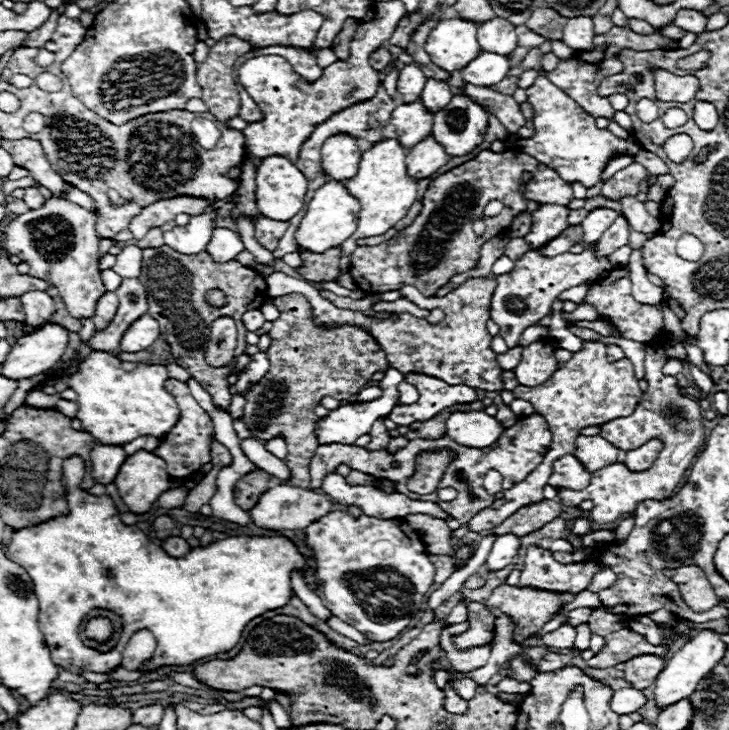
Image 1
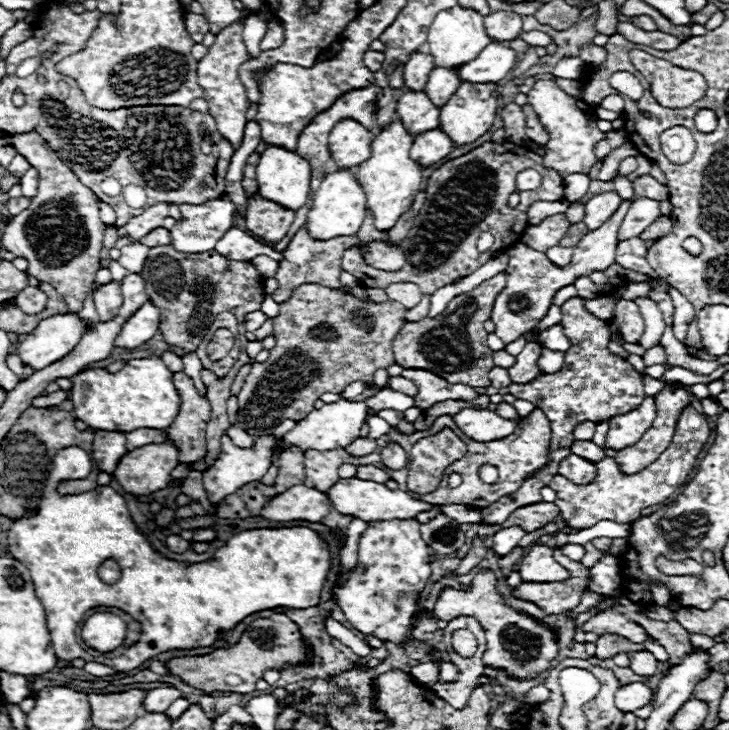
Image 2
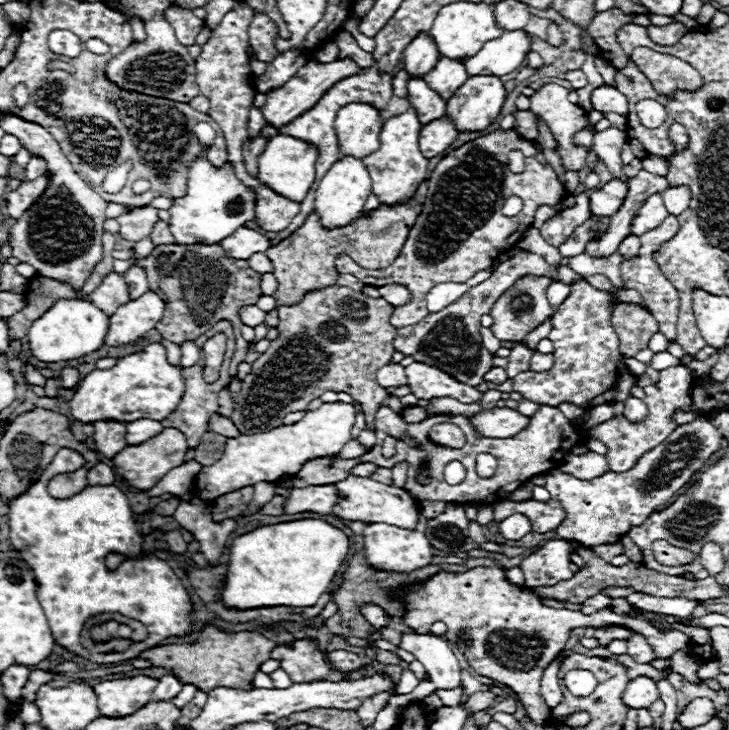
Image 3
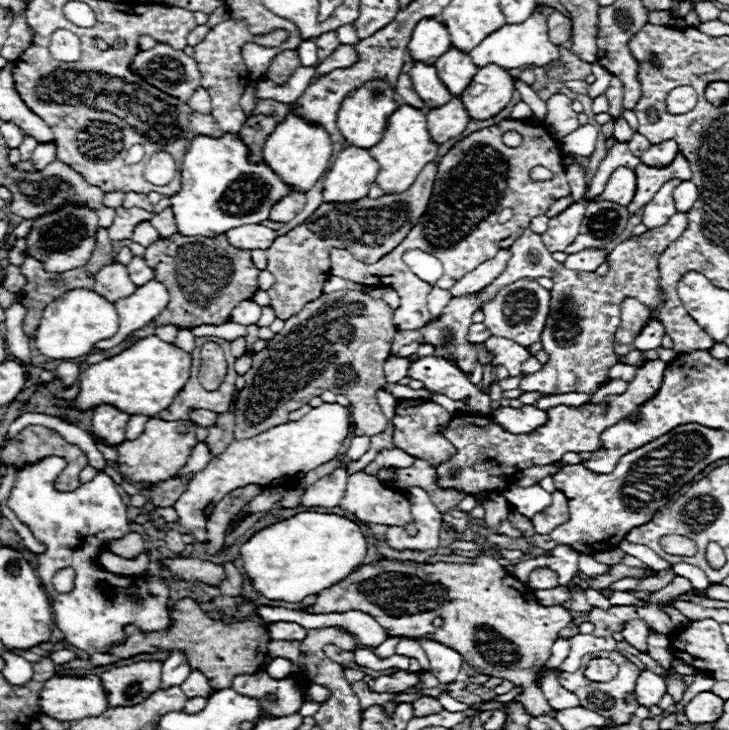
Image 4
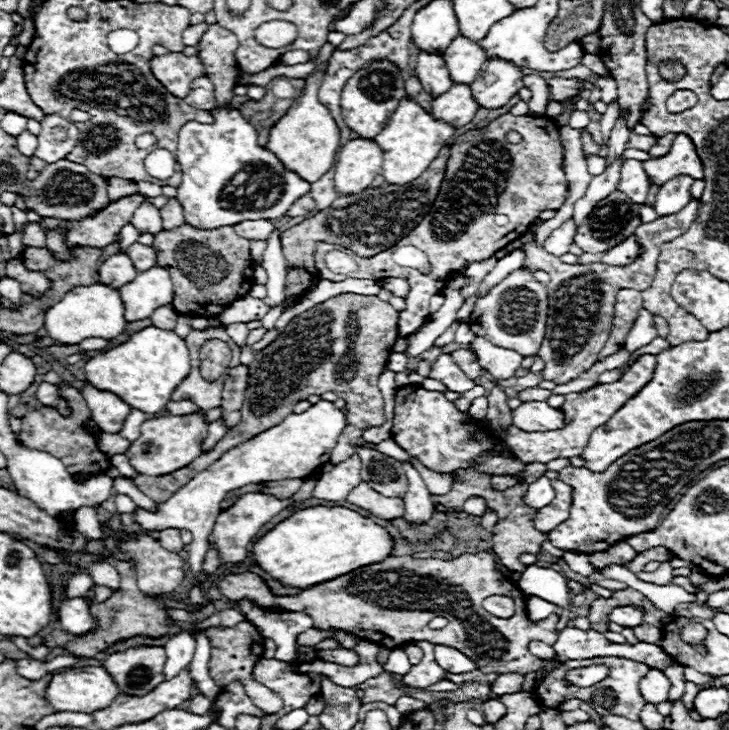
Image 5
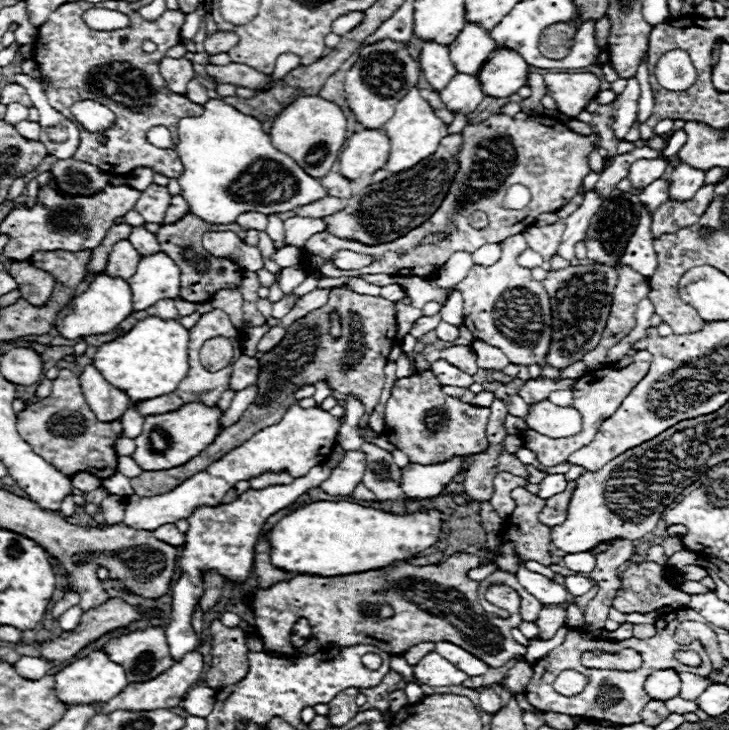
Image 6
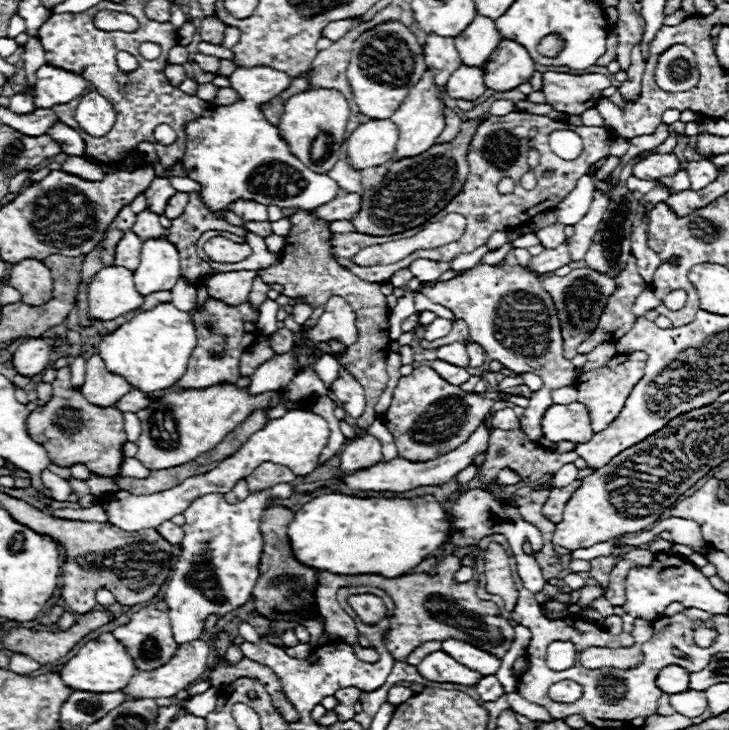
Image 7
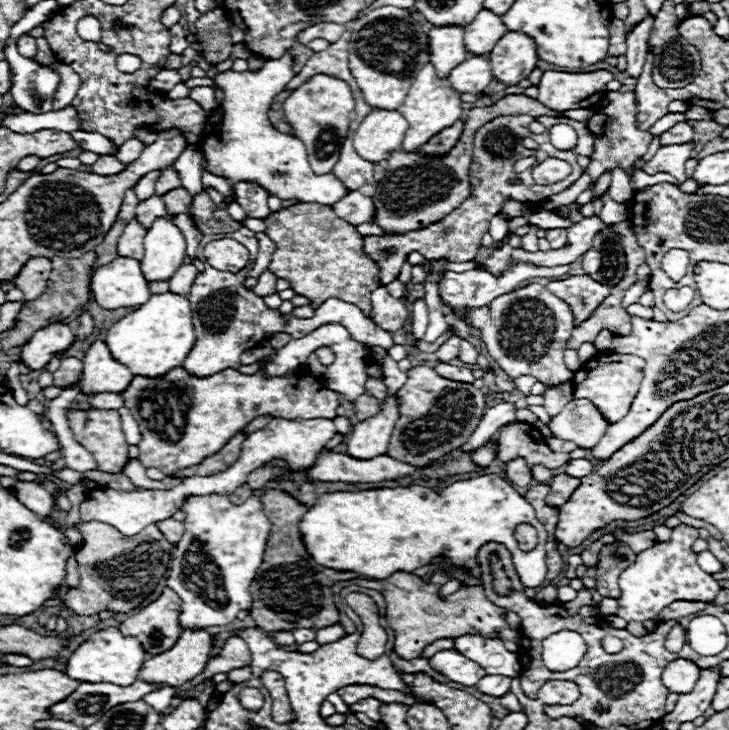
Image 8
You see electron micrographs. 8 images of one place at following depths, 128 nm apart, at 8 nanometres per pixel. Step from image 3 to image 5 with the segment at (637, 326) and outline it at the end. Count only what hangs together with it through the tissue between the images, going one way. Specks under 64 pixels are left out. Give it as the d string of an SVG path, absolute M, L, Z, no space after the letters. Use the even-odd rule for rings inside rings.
M620 290L616 294L616 306L614 306L614 320L612 320L612 330L608 336L606 346L600 350L600 360L608 358L610 354L616 354L618 350L622 350L622 342L626 338L626 334L630 332L634 320L636 320L636 312L642 308L642 298L638 290Z

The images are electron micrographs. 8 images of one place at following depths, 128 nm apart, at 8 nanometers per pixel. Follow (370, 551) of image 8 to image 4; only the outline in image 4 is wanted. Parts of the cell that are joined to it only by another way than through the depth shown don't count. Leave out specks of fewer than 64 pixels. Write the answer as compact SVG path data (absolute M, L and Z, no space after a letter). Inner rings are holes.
M300 512L288 520L272 524L260 532L256 532L248 542L240 546L242 562L246 574L252 578L256 590L270 600L286 600L298 602L304 596L320 594L328 586L346 578L354 568L358 568L368 552L368 542L360 526L338 514L320 514L320 512ZM536 568L532 572L530 580L528 580L528 588L534 590L534 592L536 590L552 590L556 586L560 586L558 584L558 574L550 568Z

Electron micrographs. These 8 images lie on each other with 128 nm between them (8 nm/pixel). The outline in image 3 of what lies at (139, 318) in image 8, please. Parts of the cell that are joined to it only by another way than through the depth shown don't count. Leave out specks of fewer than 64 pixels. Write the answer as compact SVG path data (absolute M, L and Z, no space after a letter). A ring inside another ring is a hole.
M160 342L148 344L142 352L128 354L108 370L88 372L76 386L76 394L70 400L70 412L76 420L96 422L100 418L114 418L120 422L132 422L136 418L164 420L184 394L182 366L168 364L166 350Z

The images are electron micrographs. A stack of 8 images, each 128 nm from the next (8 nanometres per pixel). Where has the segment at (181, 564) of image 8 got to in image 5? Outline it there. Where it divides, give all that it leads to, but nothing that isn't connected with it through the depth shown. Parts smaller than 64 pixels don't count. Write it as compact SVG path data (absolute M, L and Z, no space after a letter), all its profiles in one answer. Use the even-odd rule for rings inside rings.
M250 492L244 494L242 498L238 498L238 502L234 506L230 506L228 510L222 510L214 522L212 528L212 538L208 538L210 546L214 546L218 550L218 556L222 562L230 562L230 564L242 564L248 558L248 544L252 542L252 538L258 534L258 530L270 522L272 516L276 516L280 510L284 510L286 506L290 506L294 502L294 498L284 498L278 500L272 494L264 494L264 492ZM180 630L174 636L170 636L164 644L164 650L166 650L164 676L174 678L182 668L186 668L192 660L194 648L196 648L196 640L188 630Z

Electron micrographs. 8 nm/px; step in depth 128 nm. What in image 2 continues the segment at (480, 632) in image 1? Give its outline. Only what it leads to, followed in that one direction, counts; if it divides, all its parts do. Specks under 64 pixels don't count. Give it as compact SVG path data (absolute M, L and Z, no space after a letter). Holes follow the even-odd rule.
M482 568L468 588L444 588L438 596L438 602L432 610L432 618L436 620L454 620L458 616L476 618L486 632L486 652L482 656L482 664L494 670L504 670L508 676L518 680L536 678L540 672L550 668L550 662L558 656L558 638L556 632L530 614L518 612L510 608L498 592L498 578L494 570Z

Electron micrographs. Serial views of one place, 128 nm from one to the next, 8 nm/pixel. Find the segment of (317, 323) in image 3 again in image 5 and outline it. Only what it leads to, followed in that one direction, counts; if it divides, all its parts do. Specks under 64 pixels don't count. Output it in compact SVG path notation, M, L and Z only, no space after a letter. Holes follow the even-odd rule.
M340 294L304 312L304 316L296 316L284 328L284 332L270 346L256 352L256 358L248 364L250 374L240 412L242 414L240 424L228 430L210 452L200 454L182 470L164 476L140 474L134 478L134 484L150 500L164 502L166 498L170 498L170 494L174 494L182 486L182 480L186 480L186 476L206 470L230 448L282 422L288 414L292 414L294 406L300 400L306 400L310 394L318 396L324 392L334 392L338 398L346 402L348 408L346 430L330 456L330 462L334 466L340 464L342 460L354 454L354 444L362 440L362 432L366 426L376 426L384 422L378 378L386 368L396 338L398 338L398 312L378 296L360 298L356 294Z

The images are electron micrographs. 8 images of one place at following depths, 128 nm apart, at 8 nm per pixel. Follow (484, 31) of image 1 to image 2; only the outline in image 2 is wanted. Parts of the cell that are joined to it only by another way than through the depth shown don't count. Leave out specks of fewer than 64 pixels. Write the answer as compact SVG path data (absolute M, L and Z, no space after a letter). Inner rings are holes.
M492 12L484 18L488 34L492 34L494 40L510 40L516 38L522 32L522 18L514 12Z

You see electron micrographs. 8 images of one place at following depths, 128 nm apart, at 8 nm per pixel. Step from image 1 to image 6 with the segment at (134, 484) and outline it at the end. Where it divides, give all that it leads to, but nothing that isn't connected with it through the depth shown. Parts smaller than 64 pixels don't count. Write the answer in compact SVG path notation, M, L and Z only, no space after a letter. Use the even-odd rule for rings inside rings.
M188 402L172 412L146 416L142 434L134 440L136 450L132 458L142 470L168 470L182 466L184 462L200 454L200 450L206 450L216 440L216 434L222 430L220 428L222 416L224 412L218 406L206 406L202 402Z

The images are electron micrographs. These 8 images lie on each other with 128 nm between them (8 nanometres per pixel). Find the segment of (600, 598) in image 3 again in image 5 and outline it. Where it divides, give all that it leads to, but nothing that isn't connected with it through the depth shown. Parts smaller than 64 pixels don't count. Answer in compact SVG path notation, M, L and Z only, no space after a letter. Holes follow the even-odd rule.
M666 561L661 563L657 570L653 572L642 571L637 573L636 576L640 578L640 580L644 580L646 582L654 583L657 585L666 585L671 581L673 577L673 570L674 569L671 567L669 562Z

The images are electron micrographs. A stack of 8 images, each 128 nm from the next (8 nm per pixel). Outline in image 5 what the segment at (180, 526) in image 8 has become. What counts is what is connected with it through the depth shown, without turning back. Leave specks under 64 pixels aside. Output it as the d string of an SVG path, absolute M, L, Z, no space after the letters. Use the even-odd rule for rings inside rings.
M166 528L166 530L160 530L158 532L158 540L160 544L166 548L166 550L172 550L172 552L180 552L184 548L182 540L180 540L180 530L178 528Z

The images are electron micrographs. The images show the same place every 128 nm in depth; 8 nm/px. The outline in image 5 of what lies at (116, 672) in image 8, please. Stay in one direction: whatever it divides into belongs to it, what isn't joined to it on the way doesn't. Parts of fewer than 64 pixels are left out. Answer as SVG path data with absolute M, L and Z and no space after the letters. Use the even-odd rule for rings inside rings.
M84 666L84 668L72 668L72 670L64 670L60 674L54 674L52 682L48 684L48 690L46 690L48 702L52 702L52 706L58 712L94 712L94 710L102 710L118 694L120 694L120 688L114 682L114 678L106 672L104 666Z

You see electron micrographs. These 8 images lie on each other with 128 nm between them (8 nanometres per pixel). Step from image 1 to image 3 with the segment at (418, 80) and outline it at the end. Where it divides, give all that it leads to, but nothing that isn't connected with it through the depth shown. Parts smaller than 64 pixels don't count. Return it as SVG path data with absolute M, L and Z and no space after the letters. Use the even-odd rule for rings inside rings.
M428 32L418 34L418 38L414 38L414 42L410 42L404 50L404 64L410 76L428 74L428 70L432 70L432 66L436 66L438 60L440 52L436 48L434 38Z

